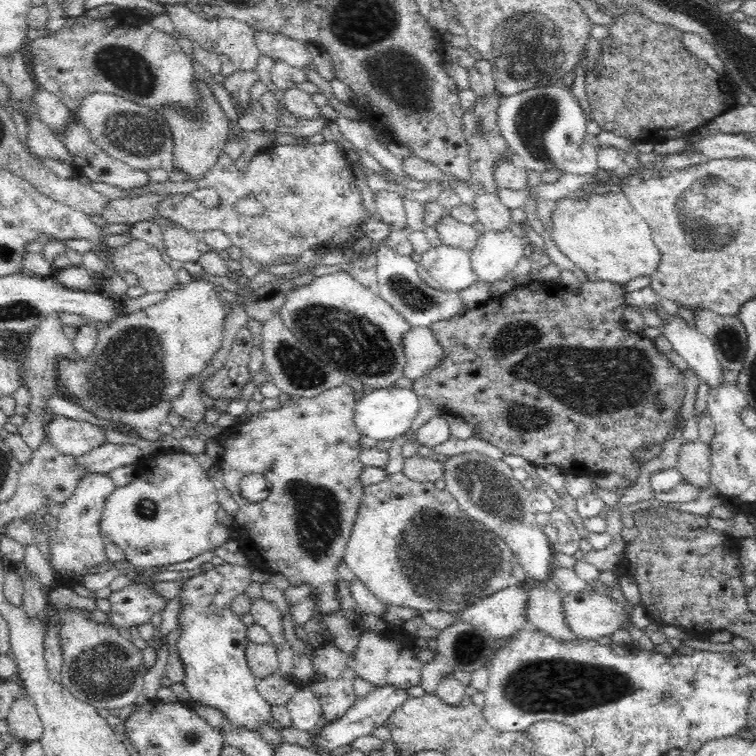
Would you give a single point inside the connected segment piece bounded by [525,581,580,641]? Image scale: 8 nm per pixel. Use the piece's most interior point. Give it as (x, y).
(544, 610)

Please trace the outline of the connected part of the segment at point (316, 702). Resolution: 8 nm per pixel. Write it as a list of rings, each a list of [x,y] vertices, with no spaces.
[[[298,689],[287,707],[291,714],[291,726],[302,732],[316,728],[321,714],[321,702],[312,690]]]

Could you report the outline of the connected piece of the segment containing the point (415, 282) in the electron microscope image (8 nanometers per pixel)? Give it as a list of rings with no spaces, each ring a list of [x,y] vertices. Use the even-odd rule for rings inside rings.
[[[387,244],[377,248],[377,286],[379,296],[392,309],[400,313],[404,321],[412,327],[430,328],[440,320],[449,320],[460,314],[465,303],[459,293],[443,291],[427,284],[424,276],[418,271],[418,266],[412,256],[402,256],[394,252]]]

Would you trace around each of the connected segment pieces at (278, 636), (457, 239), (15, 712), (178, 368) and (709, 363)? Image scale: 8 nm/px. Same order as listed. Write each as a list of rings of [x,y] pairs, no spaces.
[[[266,596],[252,601],[250,614],[255,618],[255,622],[262,625],[271,636],[271,644],[278,650],[284,646],[286,636],[282,625],[282,613],[272,605],[270,598]]]
[[[449,214],[442,216],[433,231],[438,235],[440,244],[449,247],[458,247],[470,252],[477,243],[479,232],[472,225],[464,224],[452,218]]]
[[[24,696],[13,700],[9,708],[8,723],[10,734],[24,742],[38,741],[43,733],[43,724],[33,701]]]
[[[192,279],[189,283],[186,283],[182,287],[172,288],[167,292],[164,300],[161,300],[157,304],[150,306],[144,310],[137,310],[134,314],[120,315],[116,317],[112,322],[100,323],[96,328],[98,331],[97,344],[88,357],[81,358],[78,354],[72,361],[59,357],[57,363],[57,378],[59,381],[59,389],[64,399],[78,404],[84,410],[92,413],[98,418],[108,419],[116,424],[130,428],[139,438],[144,438],[148,441],[158,441],[160,433],[158,432],[158,426],[166,422],[168,413],[172,411],[172,402],[184,392],[184,388],[187,386],[187,382],[197,380],[198,374],[202,374],[202,370],[210,364],[210,360],[215,356],[221,348],[223,338],[223,327],[225,326],[226,314],[228,312],[228,305],[225,303],[220,295],[216,293],[214,284],[202,279]]]
[[[668,316],[663,321],[660,333],[668,339],[672,349],[686,360],[700,381],[709,388],[722,386],[723,367],[713,343],[680,316]]]

